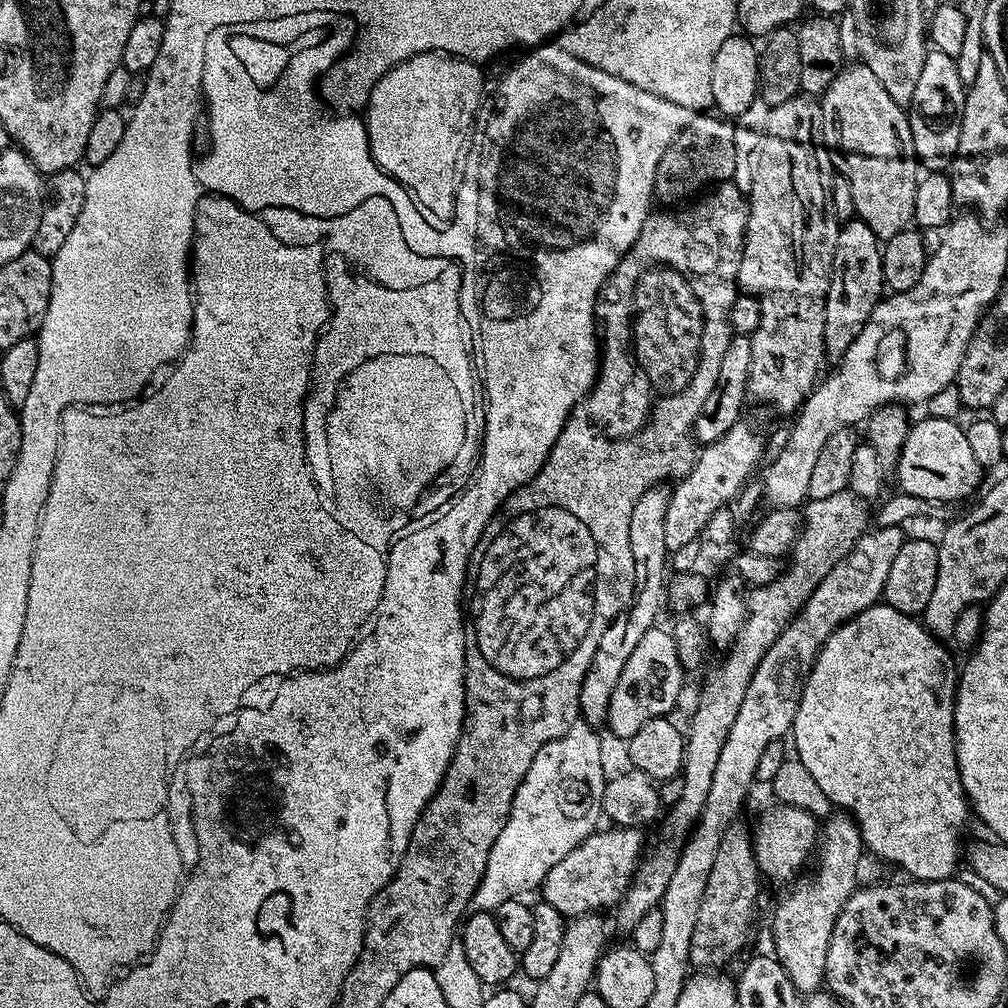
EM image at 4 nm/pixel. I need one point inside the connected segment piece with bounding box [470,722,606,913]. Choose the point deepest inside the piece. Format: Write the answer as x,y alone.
556,807

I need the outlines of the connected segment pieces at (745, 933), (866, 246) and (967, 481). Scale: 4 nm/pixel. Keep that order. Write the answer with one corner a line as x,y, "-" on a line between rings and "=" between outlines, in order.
735,822
722,834
722,842
718,842
718,854
714,857
714,866
710,869
710,879
706,882
706,894
702,894
702,907
698,910
698,926
694,926
694,938
690,942
691,967
696,970
720,970
723,964
728,964
744,947
748,944
748,939
752,936
752,923
756,920
756,899
760,896
761,873
756,866
756,850
754,847
754,836
751,831
743,828
740,822
=
859,218
849,224
839,225
830,248
832,277
829,280
828,297
825,300
824,355
829,361
838,362
850,350
850,342
866,326
874,306
880,303
886,292
882,274
882,242
=
936,416
933,420
920,420
917,424
915,421
909,427
894,473
900,479
900,492
940,505
966,499
979,486
982,469
970,450
967,431
952,420

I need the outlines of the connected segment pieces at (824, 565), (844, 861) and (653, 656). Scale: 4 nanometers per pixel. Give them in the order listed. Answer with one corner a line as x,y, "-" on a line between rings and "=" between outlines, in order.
851,490
830,494
830,498
808,500
802,508
799,536
796,537
795,543
790,549
792,561
788,560
780,576
774,578
768,585
758,585
747,593
748,615
744,617
740,633
726,649
728,661
721,668
714,669
705,678
704,685
700,688
700,697
696,700
696,713
692,716
692,725
686,728
682,798
678,798
678,802
667,809
668,820
672,824
665,826
664,840
658,841
653,848
651,845
647,849
646,855
636,867
636,875
632,878
632,887
624,893
624,899
618,905
618,911
620,911
618,918
622,927
629,929
631,924
641,922
643,916
655,909
666,894
666,886
670,886
670,877
674,874
674,866
678,866
682,841
695,828
696,822
700,819
702,810
706,806
706,794
710,794
710,782
714,782
714,766
718,766
718,754
722,754
722,746
726,742
730,726
734,726
734,718
738,718
738,710
742,710
742,698
746,698
746,690
750,686
750,678
754,674
756,665
760,663
766,650
770,650
774,641
784,633
785,628
799,617
804,604
807,600
812,599
814,590
822,582
822,578
826,578
826,574
830,574
830,570
834,570
834,566
838,562
842,562
842,558
846,558
846,554
850,554
852,547
862,539
865,532
869,531
870,508
868,512
868,508
864,504
867,503
=
836,815
840,816
823,821
818,837
818,855
814,860
814,864
817,864
816,873
813,876
805,875
795,885
797,888
777,906
776,917
772,920
772,944
776,947
774,955
786,970
790,982
794,982
802,994
811,994
825,983
826,950
830,950
830,934
834,930
834,922
838,922
838,914
858,887
856,875
860,872
860,852
865,851
860,827
851,815
=
653,626
642,634
642,642
634,646
634,654
626,658
626,670
622,670
622,678
618,678
618,686
614,686
614,694
610,696
610,710
606,721
607,731
614,735
630,738
642,730
647,720
659,716
667,717
668,711
676,704
680,696
680,687
684,684
686,671
681,666
678,650
671,631

